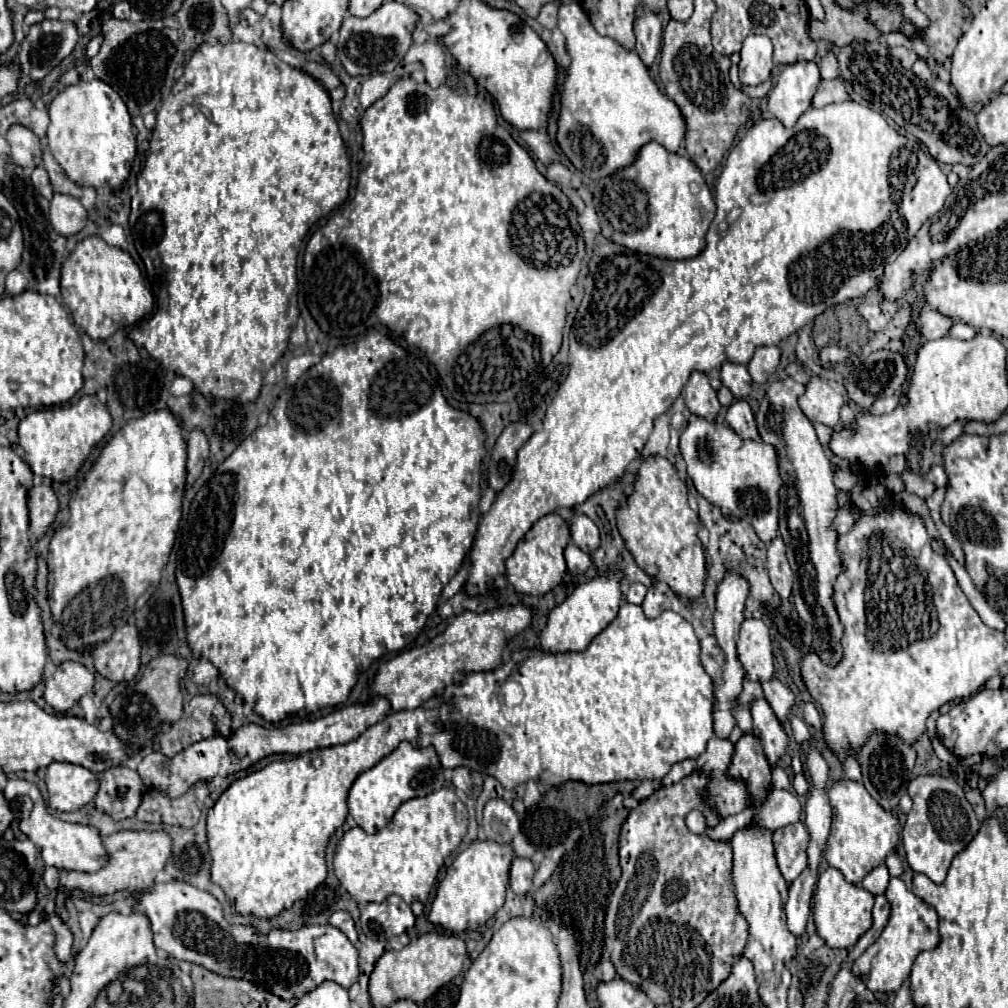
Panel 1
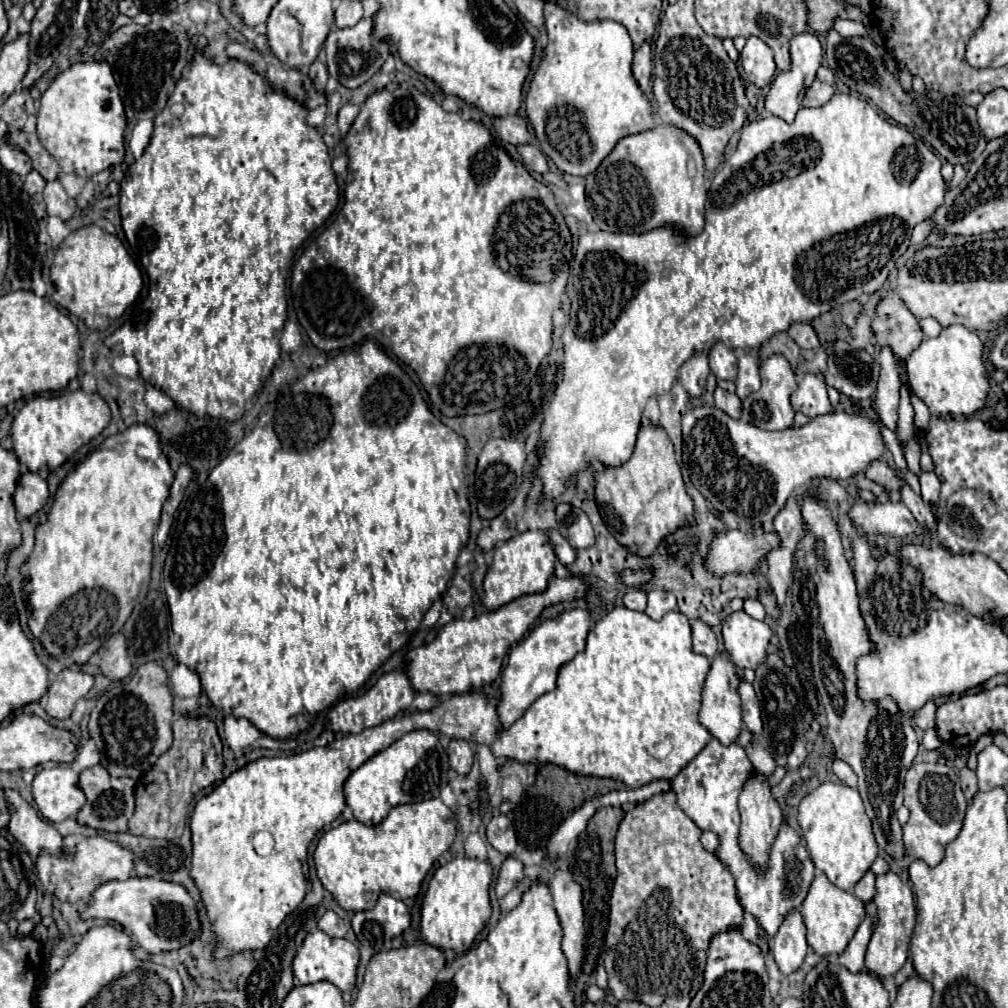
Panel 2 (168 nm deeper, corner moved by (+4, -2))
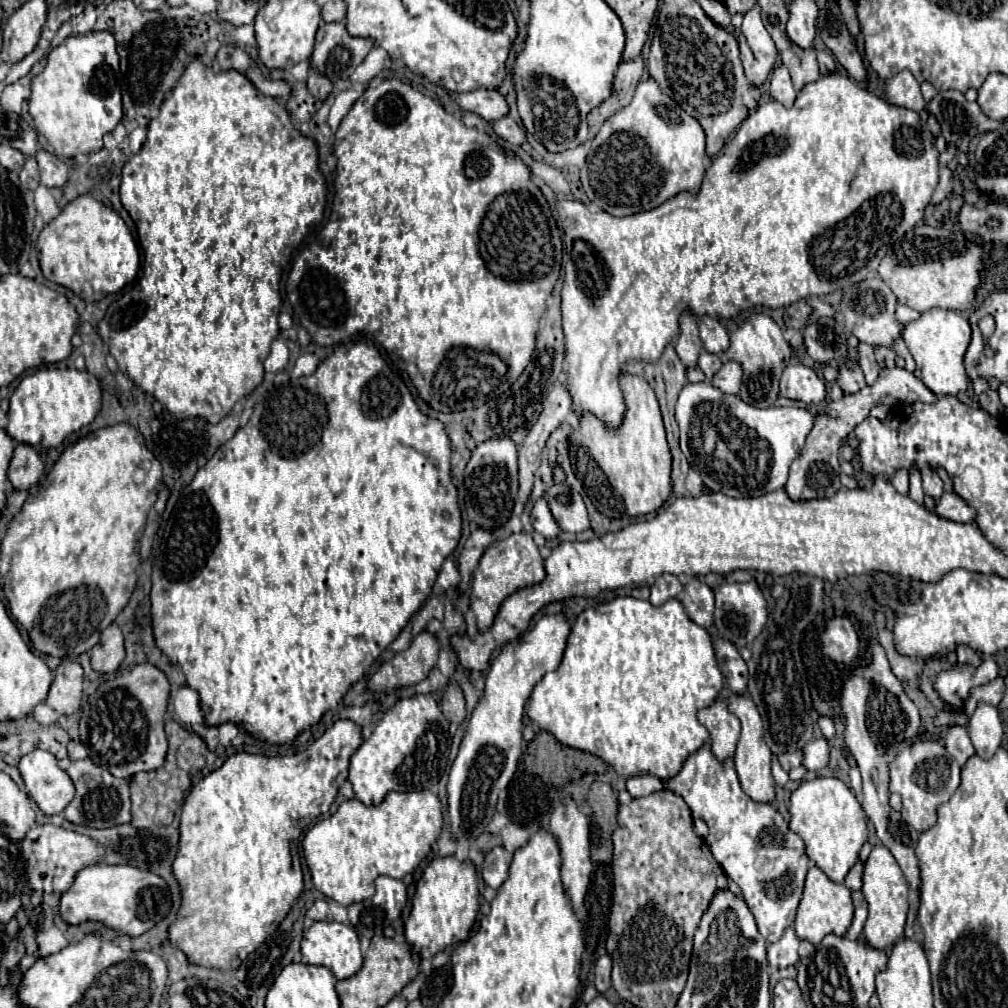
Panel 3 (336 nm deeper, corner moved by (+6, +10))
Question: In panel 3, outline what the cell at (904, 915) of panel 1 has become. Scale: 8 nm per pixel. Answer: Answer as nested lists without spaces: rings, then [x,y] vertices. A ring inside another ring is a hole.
[[[875,846],[865,862],[865,874],[863,874],[863,894],[869,904],[869,916],[865,922],[865,938],[871,948],[877,950],[891,950],[893,944],[897,944],[903,938],[905,918],[907,918],[907,896],[909,896],[909,884],[893,858],[893,854],[885,846]]]

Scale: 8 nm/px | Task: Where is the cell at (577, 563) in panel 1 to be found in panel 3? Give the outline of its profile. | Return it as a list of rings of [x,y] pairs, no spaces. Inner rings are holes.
[[[543,498],[535,502],[535,506],[531,510],[531,518],[533,518],[535,532],[539,532],[545,540],[557,540],[561,528],[553,520],[553,514],[551,514],[551,510],[549,510],[549,506],[547,506],[547,502]]]

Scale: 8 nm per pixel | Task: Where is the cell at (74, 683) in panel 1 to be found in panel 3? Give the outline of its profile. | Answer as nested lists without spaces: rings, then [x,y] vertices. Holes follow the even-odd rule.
[[[63,660],[55,670],[55,680],[47,694],[47,704],[57,714],[73,714],[79,710],[83,692],[83,668],[79,662]]]

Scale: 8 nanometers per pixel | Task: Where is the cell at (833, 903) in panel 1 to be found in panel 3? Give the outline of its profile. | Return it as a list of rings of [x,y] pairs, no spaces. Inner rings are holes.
[[[813,866],[807,872],[805,880],[805,890],[799,902],[797,918],[795,918],[795,932],[801,940],[807,940],[811,944],[819,944],[827,934],[835,936],[845,936],[847,928],[851,926],[853,920],[853,900],[851,900],[851,890],[845,884],[833,882],[825,876],[823,870]]]

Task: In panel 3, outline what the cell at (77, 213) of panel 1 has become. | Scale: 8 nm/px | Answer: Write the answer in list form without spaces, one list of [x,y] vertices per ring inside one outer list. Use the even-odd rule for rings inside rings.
[[[45,150],[37,152],[37,162],[41,170],[41,184],[47,188],[63,188],[67,184],[67,164],[59,160],[55,154]]]

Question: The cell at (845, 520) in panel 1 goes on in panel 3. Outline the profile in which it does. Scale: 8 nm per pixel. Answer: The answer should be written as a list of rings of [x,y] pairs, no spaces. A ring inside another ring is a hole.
[[[945,492],[939,500],[935,500],[933,512],[939,518],[947,518],[953,522],[971,522],[975,518],[973,508],[969,508],[955,492]]]

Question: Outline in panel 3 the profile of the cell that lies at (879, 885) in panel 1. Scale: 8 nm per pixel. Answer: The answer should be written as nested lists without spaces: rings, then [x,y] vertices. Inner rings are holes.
[[[859,860],[847,874],[845,878],[845,886],[849,890],[861,890],[861,884],[863,884],[863,862]]]

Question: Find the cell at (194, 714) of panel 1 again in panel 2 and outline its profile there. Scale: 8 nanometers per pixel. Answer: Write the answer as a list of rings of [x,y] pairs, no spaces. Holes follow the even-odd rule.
[[[179,716],[173,722],[173,746],[165,752],[151,772],[141,776],[135,784],[135,814],[129,820],[129,832],[135,836],[175,840],[183,834],[189,804],[195,788],[203,790],[223,778],[223,744],[217,728],[207,718]]]

